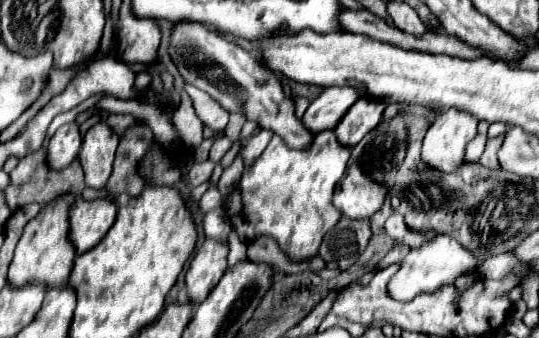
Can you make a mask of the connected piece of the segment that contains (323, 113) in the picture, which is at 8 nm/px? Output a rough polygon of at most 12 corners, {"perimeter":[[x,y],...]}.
{"perimeter":[[326,88],[302,116],[310,132],[334,130],[360,98]]}

